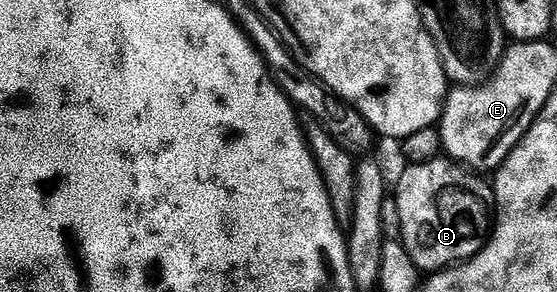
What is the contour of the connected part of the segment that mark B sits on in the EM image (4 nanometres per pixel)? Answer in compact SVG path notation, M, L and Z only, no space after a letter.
M442 156L431 160L427 164L418 166L409 164L404 167L401 179L397 182L395 199L398 204L402 232L400 241L404 243L411 260L421 272L436 272L475 257L489 242L491 227L495 222L495 207L497 196L488 181L484 182L480 173L474 172L460 162L454 162Z

